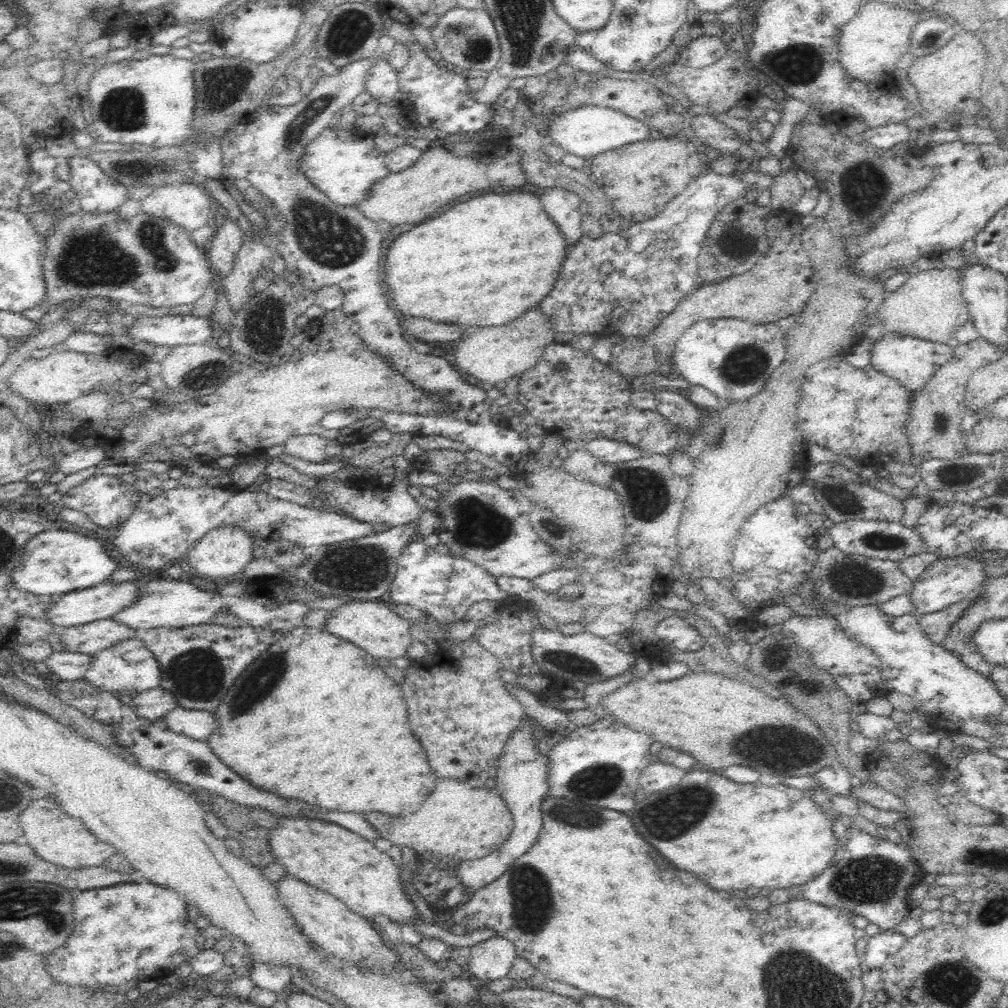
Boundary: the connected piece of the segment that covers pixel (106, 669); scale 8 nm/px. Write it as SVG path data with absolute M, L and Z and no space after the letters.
M141 636L118 642L111 648L106 648L104 651L93 654L92 662L83 678L90 682L92 686L111 693L136 692L138 694L145 690L167 685L158 661L145 648Z

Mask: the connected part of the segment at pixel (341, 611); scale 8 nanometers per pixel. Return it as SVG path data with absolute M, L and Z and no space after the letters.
M352 601L336 610L330 610L331 616L327 619L322 630L354 644L366 651L374 659L386 658L389 661L406 656L406 651L420 636L419 631L412 626L409 620L396 615L390 608L375 601Z

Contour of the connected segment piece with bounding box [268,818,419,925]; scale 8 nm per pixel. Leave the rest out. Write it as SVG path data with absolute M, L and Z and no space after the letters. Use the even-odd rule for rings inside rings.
M282 818L280 826L269 834L268 842L275 861L288 873L339 898L348 910L370 921L378 914L399 924L419 920L416 907L402 889L400 867L363 836L322 820Z

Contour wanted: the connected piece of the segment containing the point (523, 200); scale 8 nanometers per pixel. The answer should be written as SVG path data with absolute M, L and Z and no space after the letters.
M519 190L508 192L508 194L496 194L494 192L481 194L482 196L474 196L474 198L466 200L466 202L456 204L454 208L450 208L448 212L444 212L438 218L432 218L432 220L426 220L426 222L414 226L412 230L404 232L402 236L398 236L394 240L394 244L390 246L388 256L386 256L386 278L384 278L383 288L388 290L388 294L386 295L392 298L392 304L394 304L396 310L400 310L400 312L404 312L408 316L428 318L428 320L434 320L434 322L460 324L460 326L482 326L482 328L484 326L502 326L502 324L512 322L516 316L522 316L524 312L528 312L536 302L540 302L554 288L554 284L556 284L554 280L556 280L556 276L558 276L558 272L562 268L562 262L564 262L567 256L567 243L562 232L558 229L558 225L556 225L550 218L550 215L544 210L540 197L528 192L520 192Z

